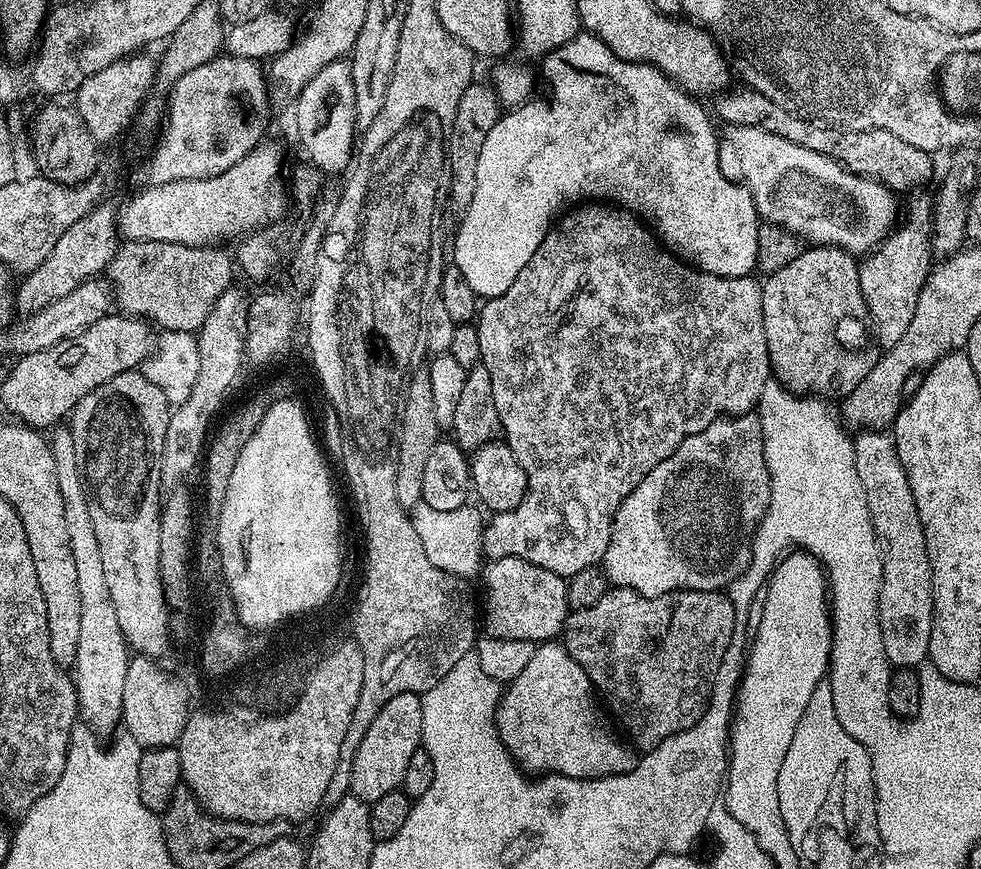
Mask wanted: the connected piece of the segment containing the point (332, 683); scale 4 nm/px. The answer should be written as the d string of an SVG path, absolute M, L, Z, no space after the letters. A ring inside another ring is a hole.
M340 648L312 680L304 704L280 724L280 728L253 726L244 728L228 716L216 716L211 710L193 711L185 722L178 741L180 749L180 775L183 787L193 792L200 807L218 820L237 820L247 824L272 824L276 820L304 820L321 811L326 786L338 766L342 750L342 738L350 730L350 718L354 718L354 706L358 706L358 694L362 694L364 659L360 648Z

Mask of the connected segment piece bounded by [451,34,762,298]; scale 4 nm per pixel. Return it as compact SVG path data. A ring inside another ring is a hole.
M594 34L576 35L573 40L543 57L542 64L544 64L544 80L552 91L552 97L549 100L532 98L519 108L505 111L494 126L494 130L486 134L486 142L482 142L482 154L478 154L478 182L474 190L474 202L470 202L470 206L458 220L456 245L451 259L454 261L454 267L462 270L466 282L470 282L476 297L491 298L506 294L506 290L514 286L514 278L522 274L526 262L534 258L534 250L542 246L542 238L546 238L546 234L552 229L553 224L557 223L561 213L569 206L576 206L581 202L611 202L639 216L645 224L654 229L655 235L672 255L680 257L685 264L690 264L702 272L709 272L722 278L742 278L752 276L757 271L759 230L762 225L760 215L756 213L750 190L735 180L727 180L722 174L718 128L716 132L715 126L712 125L713 117L710 112L708 117L707 110L700 105L703 103L697 97L689 96L684 89L679 88L670 77L662 74L654 66L618 58Z

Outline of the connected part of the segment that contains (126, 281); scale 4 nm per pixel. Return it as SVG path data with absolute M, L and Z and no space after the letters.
M129 240L121 243L116 250L116 257L106 269L107 279L114 289L114 304L121 313L151 322L164 332L199 333L206 322L210 310L218 298L233 283L234 260L216 246L191 248L185 244L154 242L153 240Z

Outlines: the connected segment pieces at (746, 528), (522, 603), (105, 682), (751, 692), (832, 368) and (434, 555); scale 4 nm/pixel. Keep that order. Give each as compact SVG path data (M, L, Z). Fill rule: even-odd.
M745 414L710 422L710 426L706 426L706 430L693 436L684 437L684 441L676 447L674 454L670 454L670 458L658 462L658 466L654 466L654 470L650 470L650 474L646 474L646 478L642 478L642 482L638 482L638 486L634 490L630 490L630 494L626 494L622 506L618 506L618 510L614 514L610 546L606 546L602 571L608 577L609 585L617 588L629 588L643 596L665 596L667 592L681 590L718 592L727 589L737 576L748 569L748 563L752 560L752 537L755 536L756 527L760 525L760 519L766 514L769 504L770 474L766 470L766 458L762 446L762 422L759 415Z
M522 558L491 561L482 576L488 587L488 601L482 604L482 624L488 627L487 635L533 642L555 641L563 633L570 611L568 581L556 572L559 571Z
M68 426L57 427L52 434L50 443L54 454L54 470L58 474L58 490L62 493L66 527L70 533L70 551L74 553L78 594L82 598L82 623L74 665L78 716L97 734L112 731L115 733L116 726L118 728L122 720L122 690L125 689L130 649L124 641L122 626L118 626L118 614L114 614L114 602L110 598L110 589L106 586L98 537L94 534L94 521L90 518L82 474L78 470L78 454L74 454L74 434Z
M803 550L789 551L776 561L766 587L768 589L765 592L763 589L762 603L759 605L760 621L756 624L756 636L754 632L746 652L744 677L740 679L736 689L726 787L722 792L722 801L727 805L747 806L753 816L760 816L758 824L770 822L770 818L774 816L774 782L782 770L786 750L790 750L794 730L798 730L798 722L802 722L802 714L806 714L810 694L814 694L814 686L818 686L818 682L829 675L832 658L830 589L819 560Z
M808 246L788 266L763 281L760 293L770 372L789 392L817 398L843 398L872 369L874 355L868 349L870 321L858 282L859 273L860 266L853 253L841 248Z
M420 503L411 509L410 515L414 530L418 530L418 538L422 541L422 550L426 550L426 558L451 576L458 576L461 580L471 581L471 576L479 577L482 572L480 560L484 554L484 525L485 517L480 517L479 507L465 506L458 510L434 510L434 506Z

